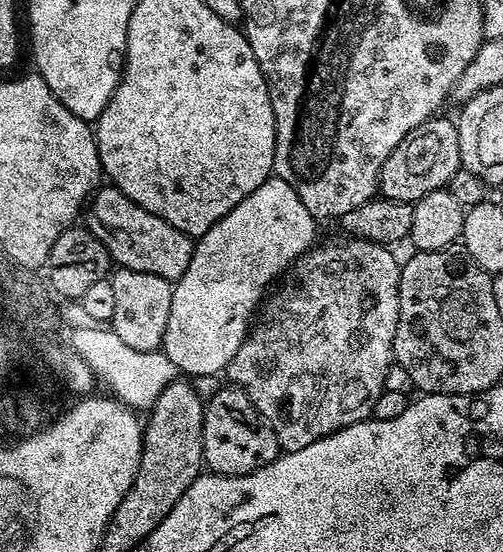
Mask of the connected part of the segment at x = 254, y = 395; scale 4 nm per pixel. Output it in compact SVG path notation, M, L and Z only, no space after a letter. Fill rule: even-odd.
M343 240L330 245L314 244L290 264L276 288L264 298L241 345L227 364L227 374L233 380L230 382L244 391L261 418L275 431L278 446L287 453L330 437L348 425L370 420L375 399L379 399L385 389L384 376L395 361L393 340L399 323L401 282L399 260L392 248L384 244Z

